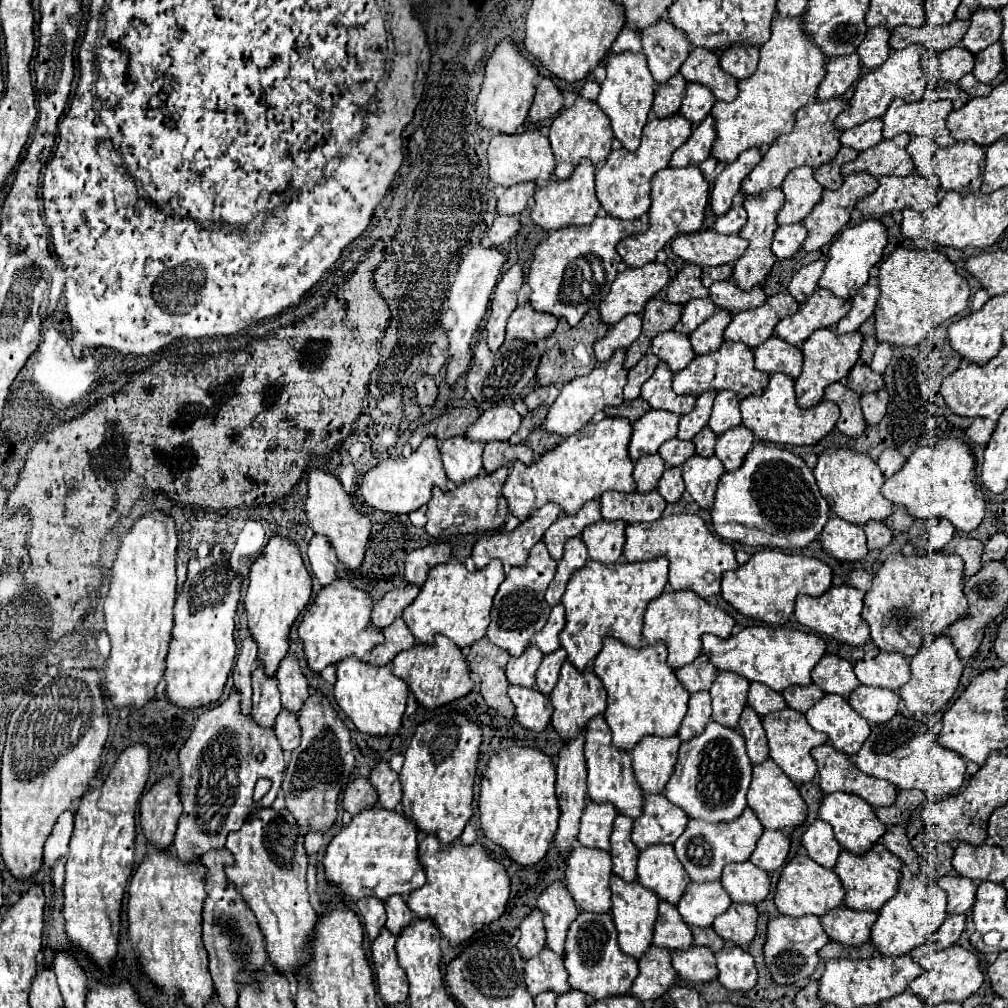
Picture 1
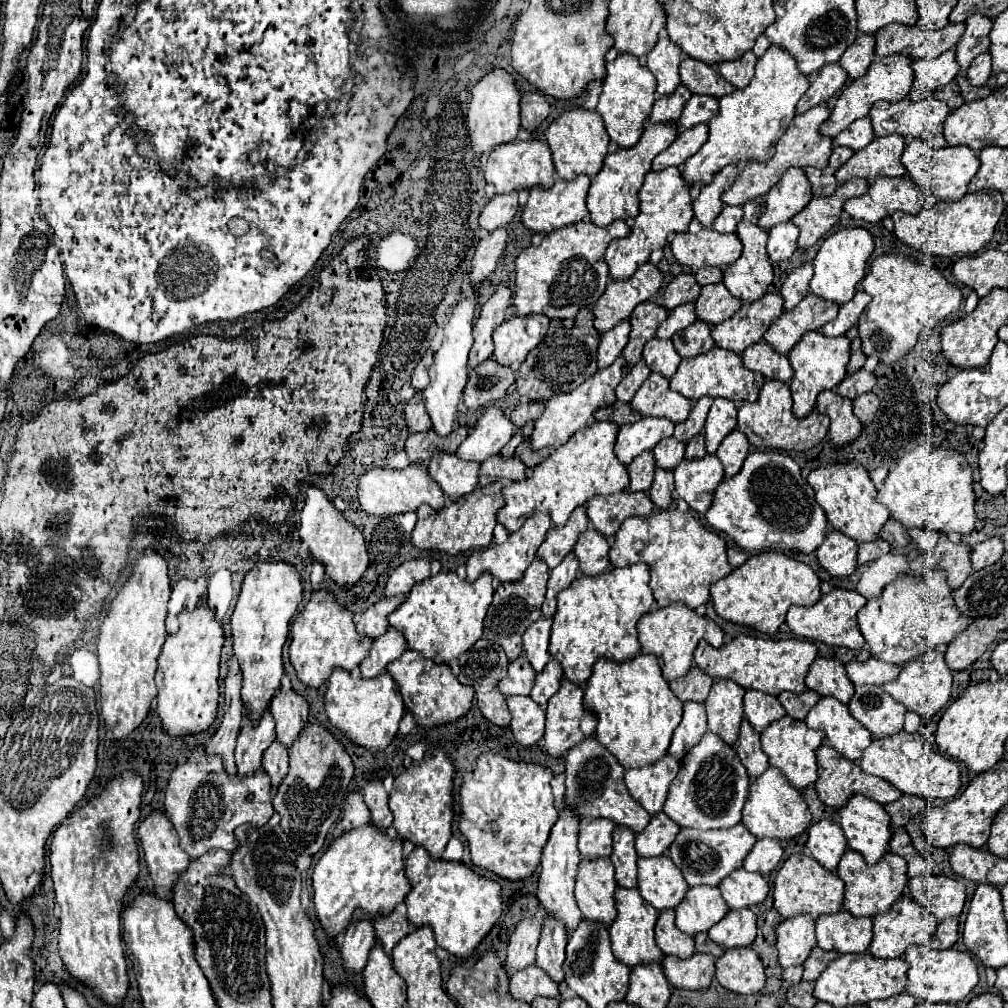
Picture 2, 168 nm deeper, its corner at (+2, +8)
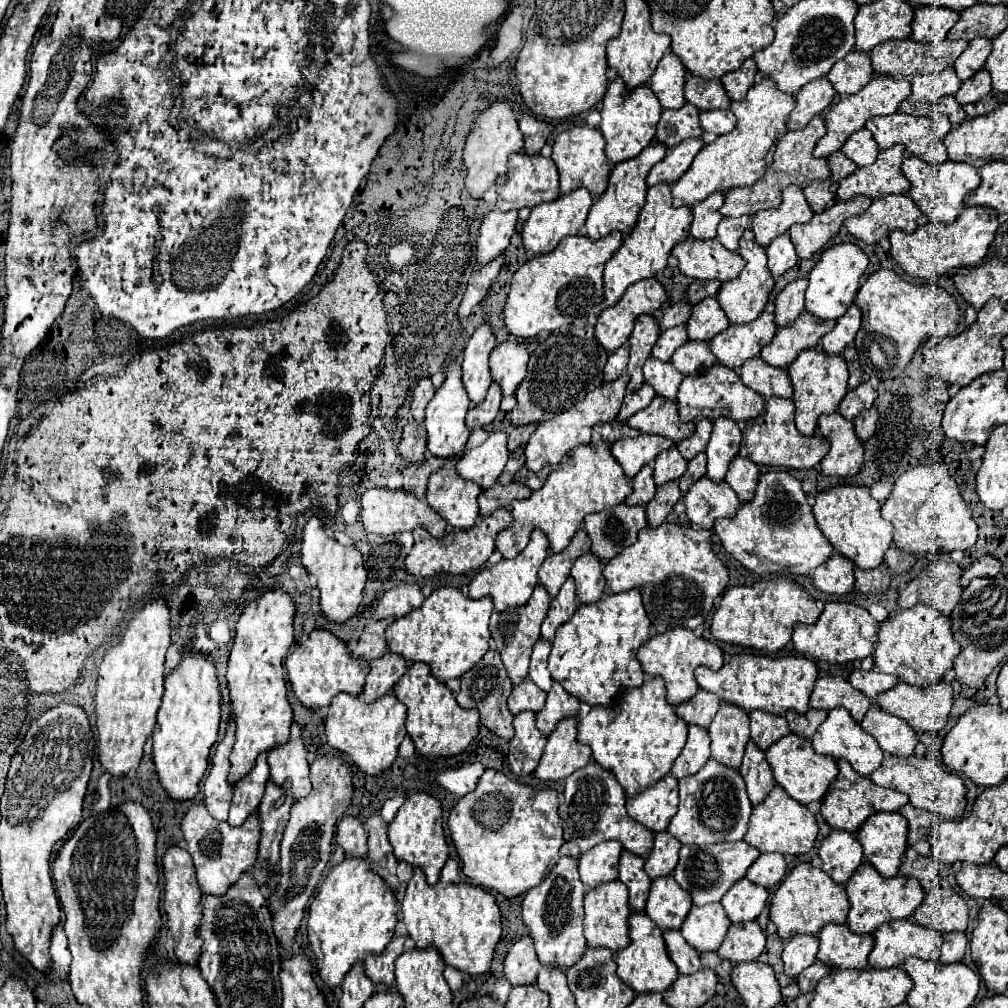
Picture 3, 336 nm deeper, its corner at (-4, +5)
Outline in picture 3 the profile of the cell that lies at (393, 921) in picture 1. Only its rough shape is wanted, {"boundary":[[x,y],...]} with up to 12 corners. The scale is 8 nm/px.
{"boundary":[[394,936],[384,954],[364,962],[376,986],[396,984],[394,962],[404,952],[404,936]]}

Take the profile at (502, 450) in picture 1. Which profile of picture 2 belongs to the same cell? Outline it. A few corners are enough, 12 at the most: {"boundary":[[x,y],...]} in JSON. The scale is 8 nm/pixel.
{"boundary":[[500,453],[480,465],[480,487],[490,481],[522,481],[526,465]]}

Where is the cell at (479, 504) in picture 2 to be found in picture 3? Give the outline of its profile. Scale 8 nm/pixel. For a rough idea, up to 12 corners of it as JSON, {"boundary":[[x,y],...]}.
{"boundary":[[508,510],[478,518],[468,532],[432,540],[416,528],[406,572],[432,578],[478,572]]}

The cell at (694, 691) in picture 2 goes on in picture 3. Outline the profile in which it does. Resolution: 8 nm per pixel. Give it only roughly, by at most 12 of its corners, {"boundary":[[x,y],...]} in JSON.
{"boundary":[[712,692],[698,694],[676,714],[688,726],[706,730],[720,708]]}

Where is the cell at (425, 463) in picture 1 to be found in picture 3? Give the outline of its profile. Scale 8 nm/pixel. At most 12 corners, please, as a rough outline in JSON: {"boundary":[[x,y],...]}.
{"boundary":[[404,490],[364,492],[360,522],[390,535],[422,526],[438,540],[444,520]]}

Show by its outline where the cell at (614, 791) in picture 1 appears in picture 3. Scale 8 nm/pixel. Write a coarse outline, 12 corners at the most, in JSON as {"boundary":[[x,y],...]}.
{"boundary":[[592,762],[568,776],[564,840],[604,840],[646,858],[654,834],[626,814],[624,792]]}

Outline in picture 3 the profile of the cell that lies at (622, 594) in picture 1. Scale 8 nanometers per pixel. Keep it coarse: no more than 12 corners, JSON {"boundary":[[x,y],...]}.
{"boundary":[[636,592],[580,606],[548,670],[612,706],[640,688],[650,624]]}

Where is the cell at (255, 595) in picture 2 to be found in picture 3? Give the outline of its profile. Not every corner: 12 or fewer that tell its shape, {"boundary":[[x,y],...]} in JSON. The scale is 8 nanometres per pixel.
{"boundary":[[250,602],[228,658],[230,786],[286,744],[294,602]]}

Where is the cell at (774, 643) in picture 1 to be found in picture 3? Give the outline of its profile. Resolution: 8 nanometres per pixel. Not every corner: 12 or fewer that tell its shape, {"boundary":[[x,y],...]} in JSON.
{"boundary":[[738,654],[702,690],[744,712],[808,712],[818,670],[804,656]]}

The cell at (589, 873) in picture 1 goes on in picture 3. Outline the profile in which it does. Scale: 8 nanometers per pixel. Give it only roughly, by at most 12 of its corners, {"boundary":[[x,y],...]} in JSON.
{"boundary":[[608,882],[584,898],[590,948],[630,942],[628,888]]}

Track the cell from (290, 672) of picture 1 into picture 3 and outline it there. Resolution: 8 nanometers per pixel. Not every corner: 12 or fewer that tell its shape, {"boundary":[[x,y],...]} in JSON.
{"boundary":[[302,738],[268,752],[270,780],[290,786],[294,802],[310,794]]}

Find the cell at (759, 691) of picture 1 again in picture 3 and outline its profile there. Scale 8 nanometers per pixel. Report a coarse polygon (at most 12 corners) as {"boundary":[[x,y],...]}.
{"boundary":[[750,712],[750,740],[766,752],[788,734],[784,716]]}

